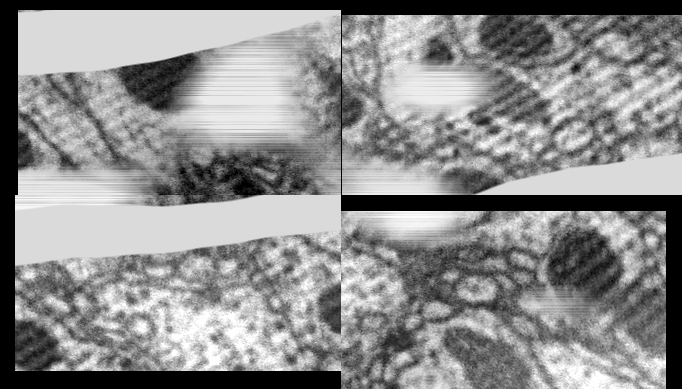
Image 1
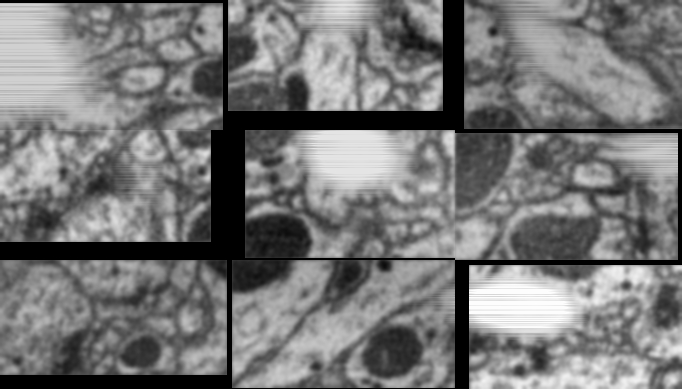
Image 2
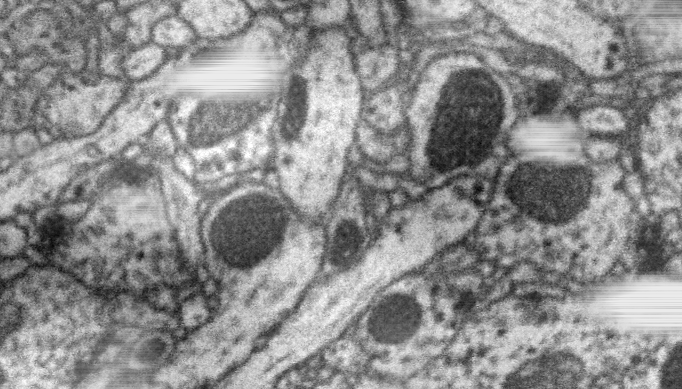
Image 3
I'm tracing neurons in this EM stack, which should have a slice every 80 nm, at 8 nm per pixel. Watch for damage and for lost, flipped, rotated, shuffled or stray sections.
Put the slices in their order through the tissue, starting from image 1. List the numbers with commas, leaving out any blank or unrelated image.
1, 2, 3

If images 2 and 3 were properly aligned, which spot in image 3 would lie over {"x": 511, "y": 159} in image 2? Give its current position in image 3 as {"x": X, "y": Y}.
{"x": 508, "y": 112}

